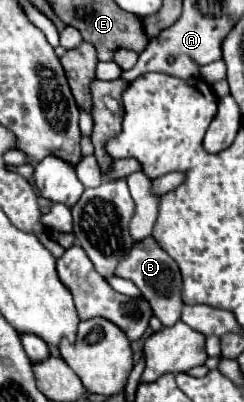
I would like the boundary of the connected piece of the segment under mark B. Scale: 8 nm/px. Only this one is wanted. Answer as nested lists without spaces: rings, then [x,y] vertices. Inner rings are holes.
[[[152,237],[142,239],[132,247],[130,255],[118,265],[116,275],[124,277],[124,279],[130,279],[138,285],[140,293],[150,301],[154,315],[162,321],[164,327],[172,327],[180,319],[180,311],[184,307],[180,269],[174,263],[174,259]]]

